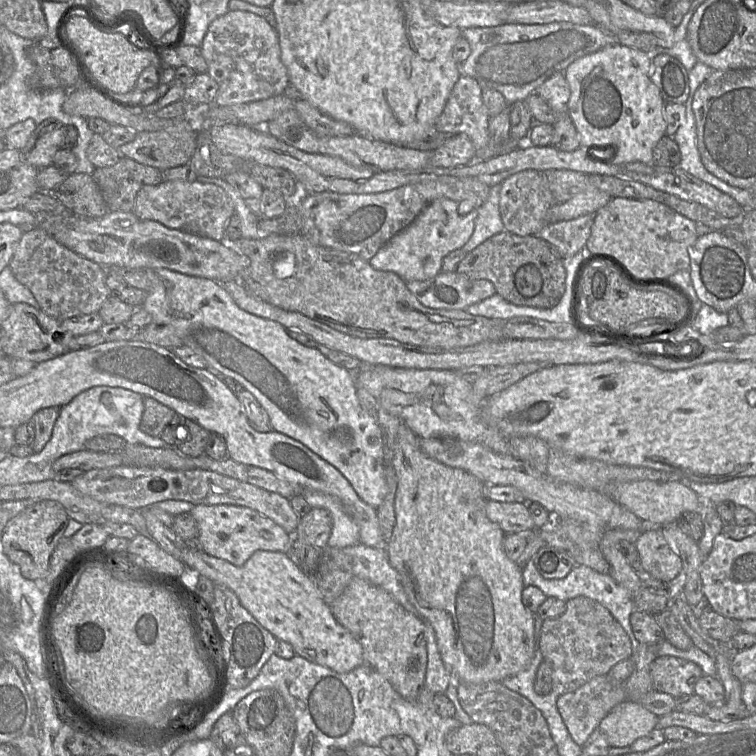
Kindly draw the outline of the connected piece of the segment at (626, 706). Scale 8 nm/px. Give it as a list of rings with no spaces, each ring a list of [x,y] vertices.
[[[627,699],[610,711],[599,729],[611,747],[627,747],[656,728],[658,720],[640,703]]]

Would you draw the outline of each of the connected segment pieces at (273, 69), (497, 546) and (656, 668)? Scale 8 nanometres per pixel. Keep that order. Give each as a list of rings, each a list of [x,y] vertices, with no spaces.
[[[228,11],[213,20],[201,45],[207,73],[218,84],[217,106],[244,104],[281,95],[290,81],[281,61],[277,31],[263,18],[248,11]]]
[[[404,423],[398,427],[394,440],[394,449],[390,452],[390,464],[397,476],[397,490],[395,496],[396,523],[388,538],[386,551],[390,565],[397,571],[406,596],[417,611],[432,625],[437,647],[445,667],[455,681],[469,683],[502,682],[505,678],[514,676],[523,671],[531,662],[537,649],[534,635],[536,613],[530,612],[522,603],[524,589],[523,570],[516,562],[510,560],[503,547],[505,532],[498,524],[492,522],[486,515],[485,487],[486,485],[474,475],[459,469],[447,466],[426,455],[420,447],[420,439]]]
[[[658,656],[650,665],[650,675],[655,691],[677,699],[695,693],[695,685],[703,672],[692,661],[674,656]]]

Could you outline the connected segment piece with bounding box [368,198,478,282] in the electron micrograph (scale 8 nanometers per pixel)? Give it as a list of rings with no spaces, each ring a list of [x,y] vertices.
[[[439,198],[427,204],[414,221],[394,235],[368,261],[380,271],[394,272],[405,282],[425,281],[442,272],[444,257],[450,252],[462,248],[470,239],[478,216],[478,209],[459,213],[459,205],[453,200]]]

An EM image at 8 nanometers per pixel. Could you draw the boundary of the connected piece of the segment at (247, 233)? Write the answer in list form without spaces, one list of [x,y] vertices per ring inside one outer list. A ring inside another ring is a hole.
[[[198,176],[197,180],[202,183],[212,183],[221,187],[231,198],[235,207],[235,213],[239,216],[241,222],[242,238],[262,239],[270,233],[260,229],[258,226],[259,217],[251,212],[244,202],[241,194],[227,181],[222,178],[213,178],[206,176]]]

